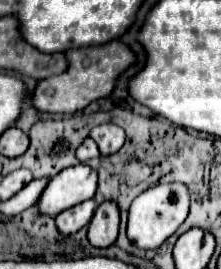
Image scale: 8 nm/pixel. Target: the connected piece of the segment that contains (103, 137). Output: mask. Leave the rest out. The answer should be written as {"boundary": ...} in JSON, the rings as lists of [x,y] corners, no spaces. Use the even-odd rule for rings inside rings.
{"boundary":[[[100,124],[100,126],[92,128],[90,138],[94,138],[94,142],[98,144],[102,156],[110,156],[122,148],[124,130],[116,124]]]}

